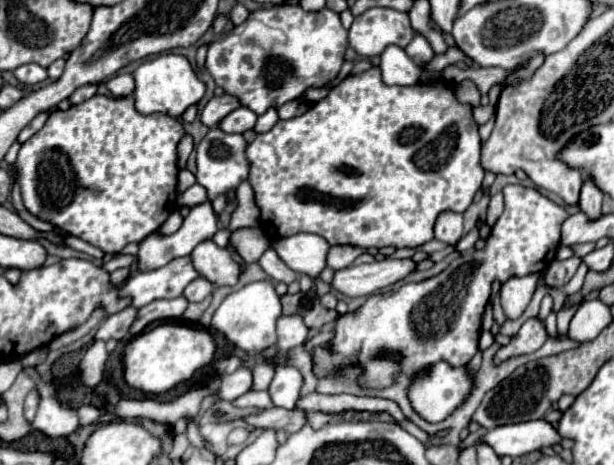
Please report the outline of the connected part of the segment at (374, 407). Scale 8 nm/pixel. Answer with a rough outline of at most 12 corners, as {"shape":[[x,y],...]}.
{"shape":[[307,394],[301,410],[371,410],[407,420],[397,402],[379,396]]}

